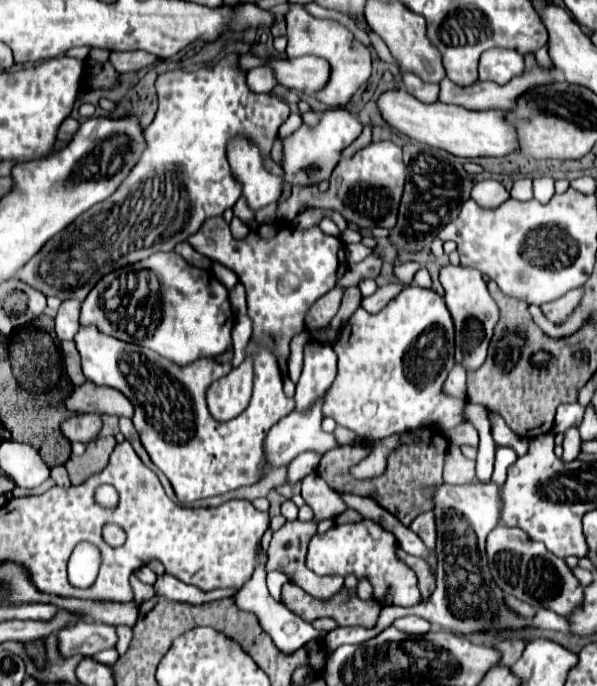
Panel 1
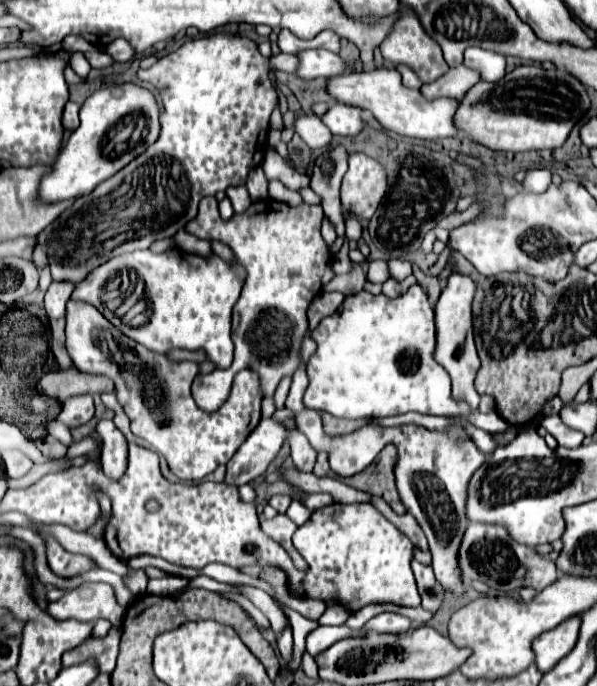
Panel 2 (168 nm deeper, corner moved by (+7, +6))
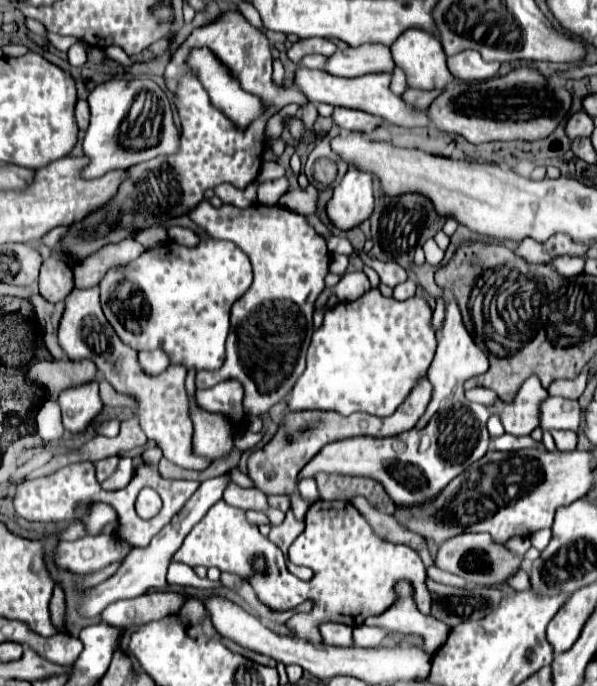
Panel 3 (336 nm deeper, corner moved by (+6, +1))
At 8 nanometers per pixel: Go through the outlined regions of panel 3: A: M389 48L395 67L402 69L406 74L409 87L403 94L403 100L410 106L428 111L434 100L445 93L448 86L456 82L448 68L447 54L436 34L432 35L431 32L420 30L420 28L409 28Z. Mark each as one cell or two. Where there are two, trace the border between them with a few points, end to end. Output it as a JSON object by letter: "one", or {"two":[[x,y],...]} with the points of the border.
{"A":{"two":[[409,87],[425,90],[444,89]]}}

